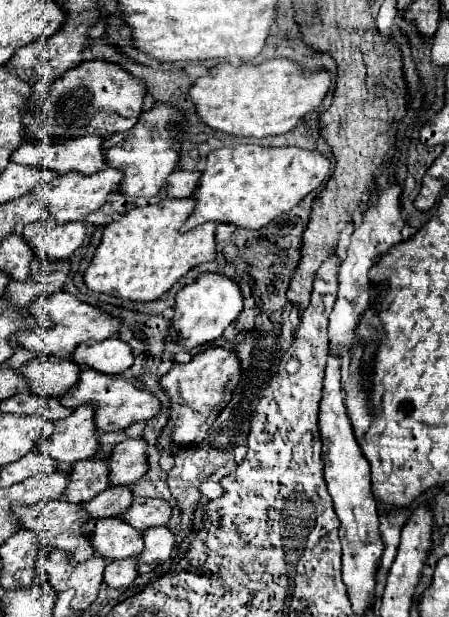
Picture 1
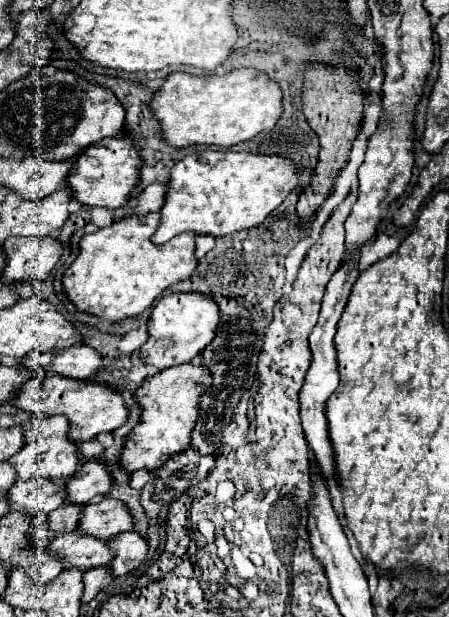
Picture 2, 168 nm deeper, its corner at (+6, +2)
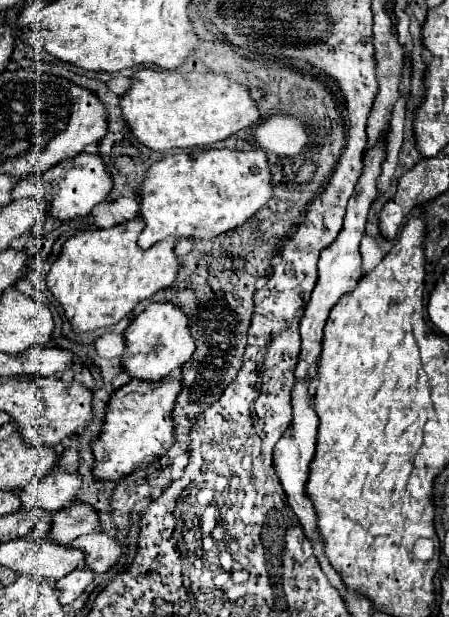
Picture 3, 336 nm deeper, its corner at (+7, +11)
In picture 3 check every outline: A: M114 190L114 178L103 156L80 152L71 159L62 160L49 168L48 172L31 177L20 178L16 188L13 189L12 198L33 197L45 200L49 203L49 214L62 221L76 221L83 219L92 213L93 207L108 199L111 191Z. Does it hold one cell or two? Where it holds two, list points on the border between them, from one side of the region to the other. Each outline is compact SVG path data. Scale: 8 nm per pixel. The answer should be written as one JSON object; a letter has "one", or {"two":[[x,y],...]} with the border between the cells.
{"A":"one"}

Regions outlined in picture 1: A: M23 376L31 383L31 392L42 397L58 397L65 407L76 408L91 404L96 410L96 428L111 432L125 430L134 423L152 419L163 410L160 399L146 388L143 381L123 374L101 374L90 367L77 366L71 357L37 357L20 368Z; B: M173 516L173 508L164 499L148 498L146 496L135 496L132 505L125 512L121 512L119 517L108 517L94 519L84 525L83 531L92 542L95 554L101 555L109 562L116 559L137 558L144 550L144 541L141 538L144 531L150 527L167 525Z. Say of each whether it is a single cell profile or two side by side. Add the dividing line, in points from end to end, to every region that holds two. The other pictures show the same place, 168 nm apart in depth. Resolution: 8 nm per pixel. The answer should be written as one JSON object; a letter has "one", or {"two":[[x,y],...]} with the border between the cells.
{"A":{"two":[[81,368],[77,382],[58,397]]},"B":{"two":[[118,517],[130,525],[142,532]]}}

